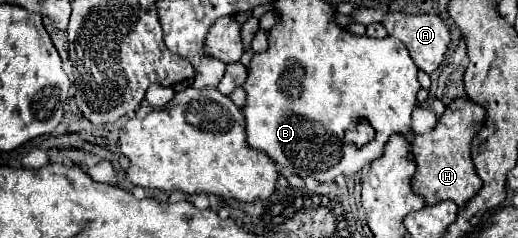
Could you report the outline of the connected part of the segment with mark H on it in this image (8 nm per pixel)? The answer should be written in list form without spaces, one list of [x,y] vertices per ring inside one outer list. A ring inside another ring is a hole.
[[[455,99],[447,105],[437,127],[429,135],[417,135],[413,141],[413,155],[417,159],[417,173],[413,175],[411,187],[417,195],[425,197],[427,205],[451,199],[463,207],[479,189],[481,177],[475,171],[471,159],[471,143],[485,123],[485,109],[469,99]]]

